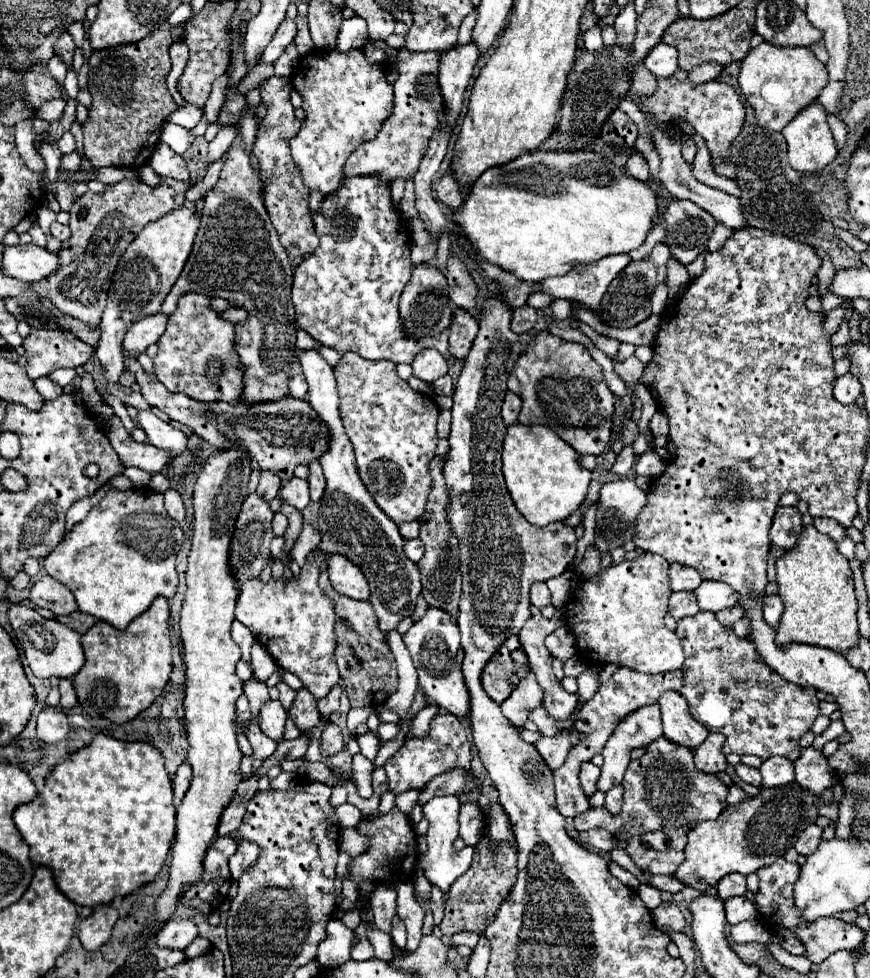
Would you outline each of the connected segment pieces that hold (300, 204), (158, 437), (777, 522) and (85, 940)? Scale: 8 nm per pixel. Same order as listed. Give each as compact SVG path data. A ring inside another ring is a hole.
M272 76L264 82L260 82L258 90L260 90L262 102L266 104L266 116L258 126L252 154L258 158L258 164L260 164L260 180L264 184L264 190L262 190L264 206L268 210L268 216L270 216L288 256L290 258L304 256L304 254L310 254L316 250L318 236L314 232L314 224L312 224L310 210L308 210L308 188L304 186L302 176L300 176L296 164L292 162L290 148L288 148L290 138L296 136L302 126L302 122L294 114L294 106L290 104L292 82L290 82L290 78Z
M150 410L138 412L138 422L148 434L148 442L160 450L166 450L170 456L180 456L184 450L188 450L188 436L182 430L176 430L168 422L160 420Z
M778 506L770 528L770 540L778 548L790 548L802 530L802 514L796 506Z
M96 906L92 916L80 920L78 936L86 950L98 950L108 942L110 930L118 920L118 910L112 906Z

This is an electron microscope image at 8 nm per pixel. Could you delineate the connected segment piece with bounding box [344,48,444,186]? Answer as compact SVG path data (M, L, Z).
M400 48L398 62L396 62L400 76L394 82L394 110L384 120L378 136L370 142L360 144L360 148L356 148L356 152L352 152L352 156L346 160L344 180L352 178L352 176L378 176L380 182L390 186L396 178L410 180L416 176L416 168L420 166L420 160L424 158L424 152L434 136L434 130L440 130L438 116L444 108L444 100L442 100L442 92L440 92L440 84L438 84L438 58L440 58L440 54L442 52L408 52L406 48Z

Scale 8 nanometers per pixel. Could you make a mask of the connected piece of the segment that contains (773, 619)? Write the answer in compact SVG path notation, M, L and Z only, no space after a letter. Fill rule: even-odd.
M778 594L774 596L764 596L764 620L766 624L772 626L772 628L777 629L783 613L784 606Z

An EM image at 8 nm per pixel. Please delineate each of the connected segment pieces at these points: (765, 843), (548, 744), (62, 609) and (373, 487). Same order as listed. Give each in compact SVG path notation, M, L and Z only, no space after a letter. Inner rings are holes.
M790 782L780 788L764 788L758 796L740 802L734 808L726 808L718 820L696 824L696 828L688 832L688 842L684 848L686 858L674 876L684 886L696 888L704 894L726 874L740 872L746 876L776 862L786 854L786 848L796 844L800 832L818 818L816 800L818 798L800 784Z
M560 730L556 736L540 736L534 746L542 754L546 764L552 770L556 770L564 764L566 756L572 748L572 734L568 730Z
M44 576L36 584L32 584L28 600L38 608L52 610L54 614L70 614L76 610L74 594L52 576Z
M348 352L334 366L340 394L340 414L356 452L358 474L374 502L396 522L414 522L422 516L432 486L428 464L438 444L438 406L432 398L412 390L388 360L364 360Z

